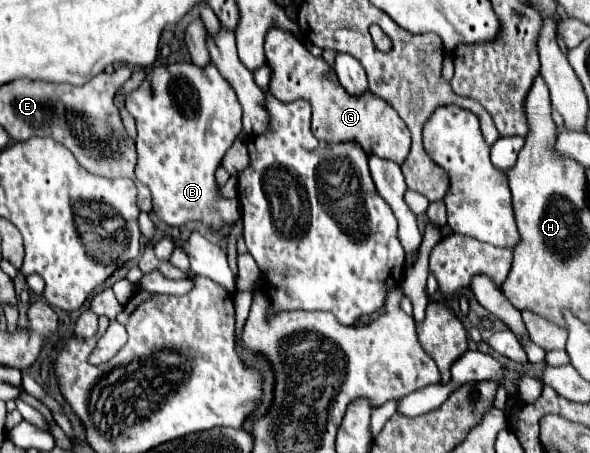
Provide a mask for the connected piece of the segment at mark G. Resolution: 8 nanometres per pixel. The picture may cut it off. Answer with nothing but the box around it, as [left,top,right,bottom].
[265,30,411,165]

